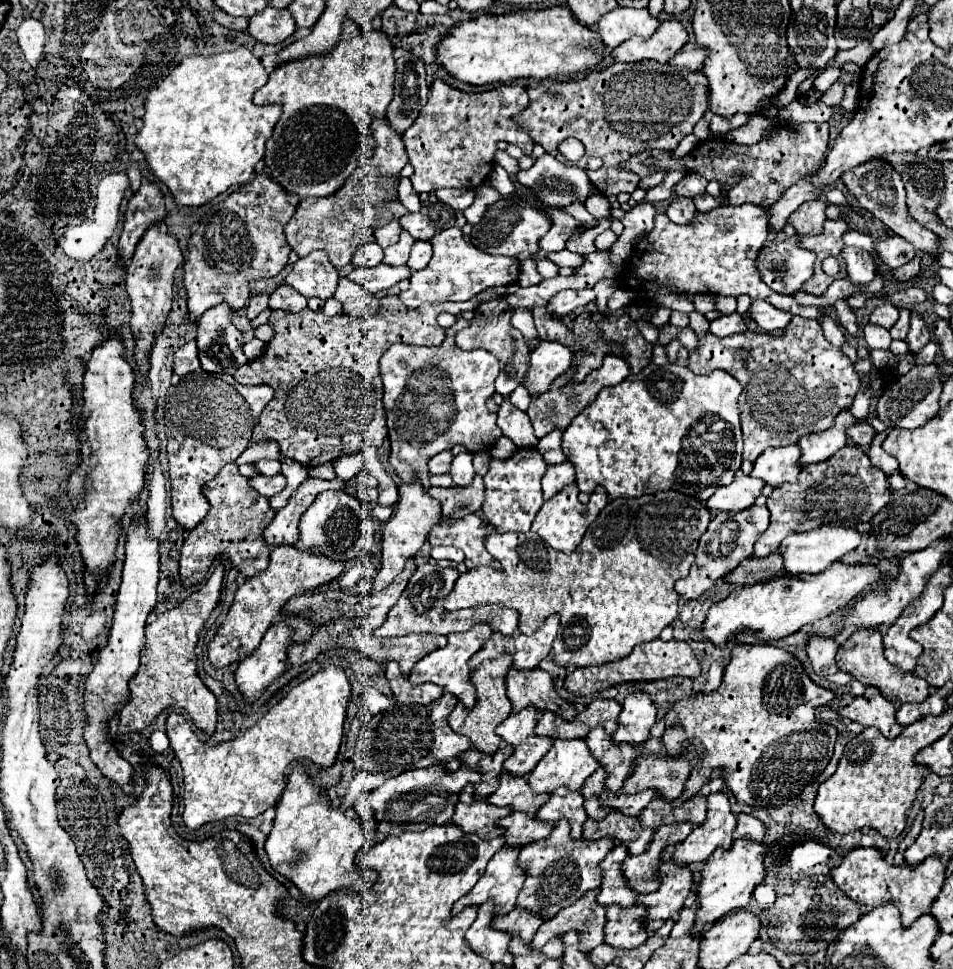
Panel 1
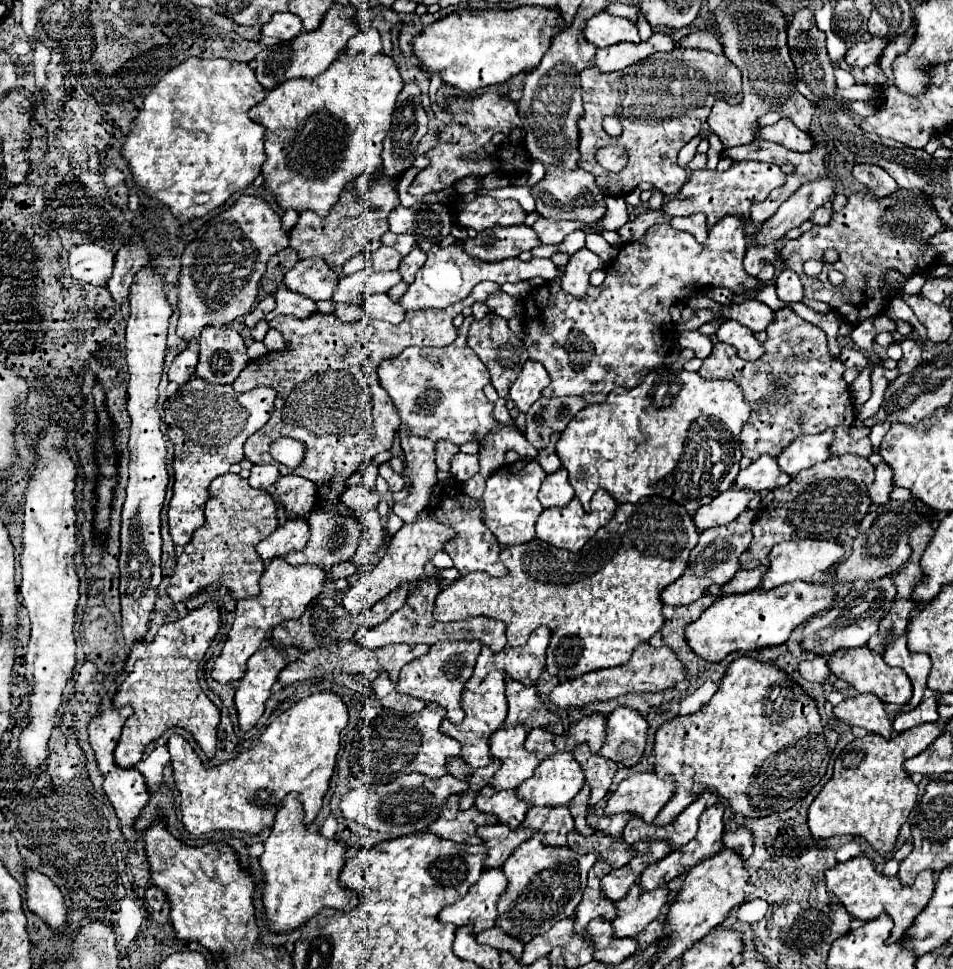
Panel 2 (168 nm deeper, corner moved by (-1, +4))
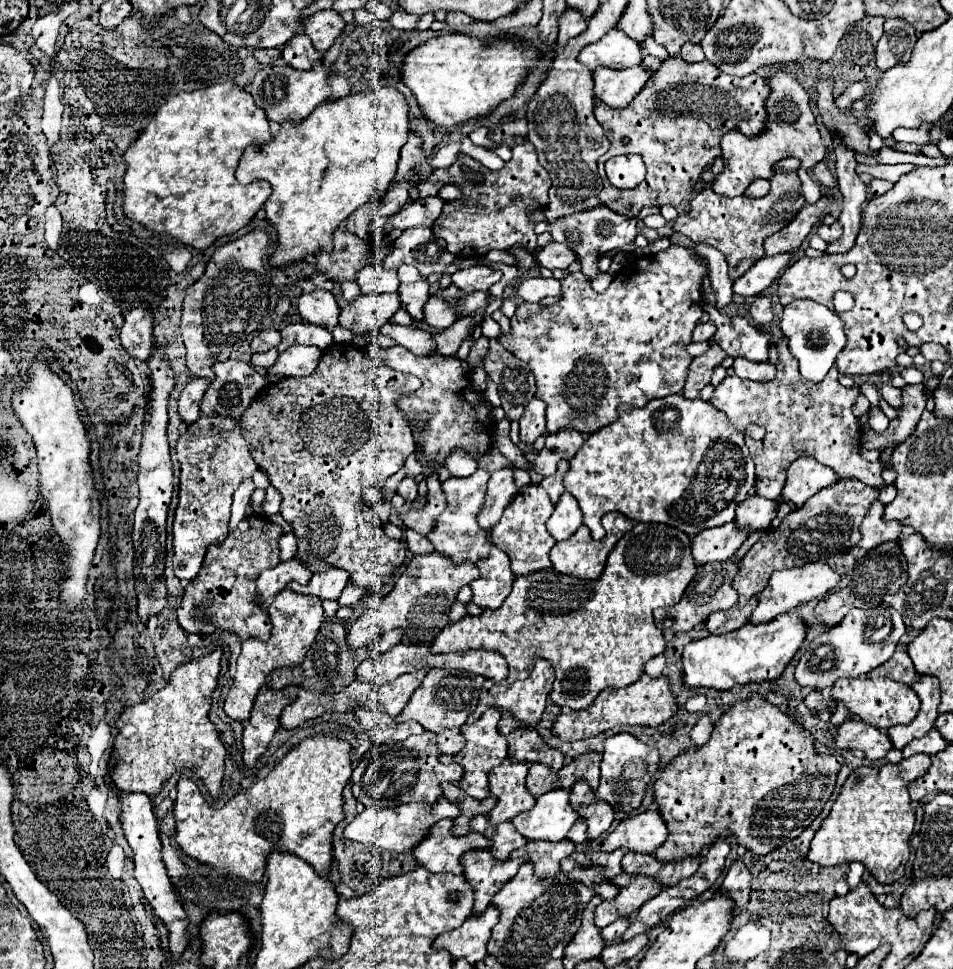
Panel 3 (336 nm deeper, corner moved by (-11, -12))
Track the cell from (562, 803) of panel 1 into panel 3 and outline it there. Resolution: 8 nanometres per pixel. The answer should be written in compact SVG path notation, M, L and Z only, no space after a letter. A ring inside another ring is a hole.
M561 840L557 844L551 842L527 842L523 846L525 858L533 864L533 872L537 878L553 878L559 874L559 862L573 852L573 844L569 840Z

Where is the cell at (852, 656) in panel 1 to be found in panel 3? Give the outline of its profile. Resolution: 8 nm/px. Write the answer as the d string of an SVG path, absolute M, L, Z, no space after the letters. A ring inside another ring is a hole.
M841 678L833 684L831 698L835 702L843 702L855 716L859 716L859 720L863 720L879 730L883 730L883 728L887 730L897 724L909 724L919 712L919 698L913 692L913 688L907 684L895 682L891 678L873 678L873 680L869 680L869 678L855 678L855 680Z

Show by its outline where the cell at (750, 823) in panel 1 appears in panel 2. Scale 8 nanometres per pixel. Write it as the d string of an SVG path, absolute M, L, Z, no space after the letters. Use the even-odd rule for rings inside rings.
M739 826L735 832L727 830L723 836L723 844L725 848L735 850L743 860L747 860L753 854L753 832L745 826Z

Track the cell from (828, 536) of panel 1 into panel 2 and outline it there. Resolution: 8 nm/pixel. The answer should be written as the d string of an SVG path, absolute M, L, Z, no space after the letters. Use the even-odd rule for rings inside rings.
M797 538L777 544L769 554L769 572L761 582L761 588L775 588L795 580L811 580L817 572L831 568L843 558L845 550L839 540L819 540L819 538Z

